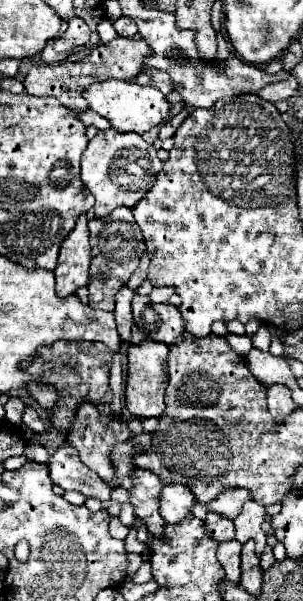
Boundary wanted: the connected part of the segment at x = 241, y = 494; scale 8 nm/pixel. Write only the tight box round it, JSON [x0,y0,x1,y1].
[206,489,250,519]

